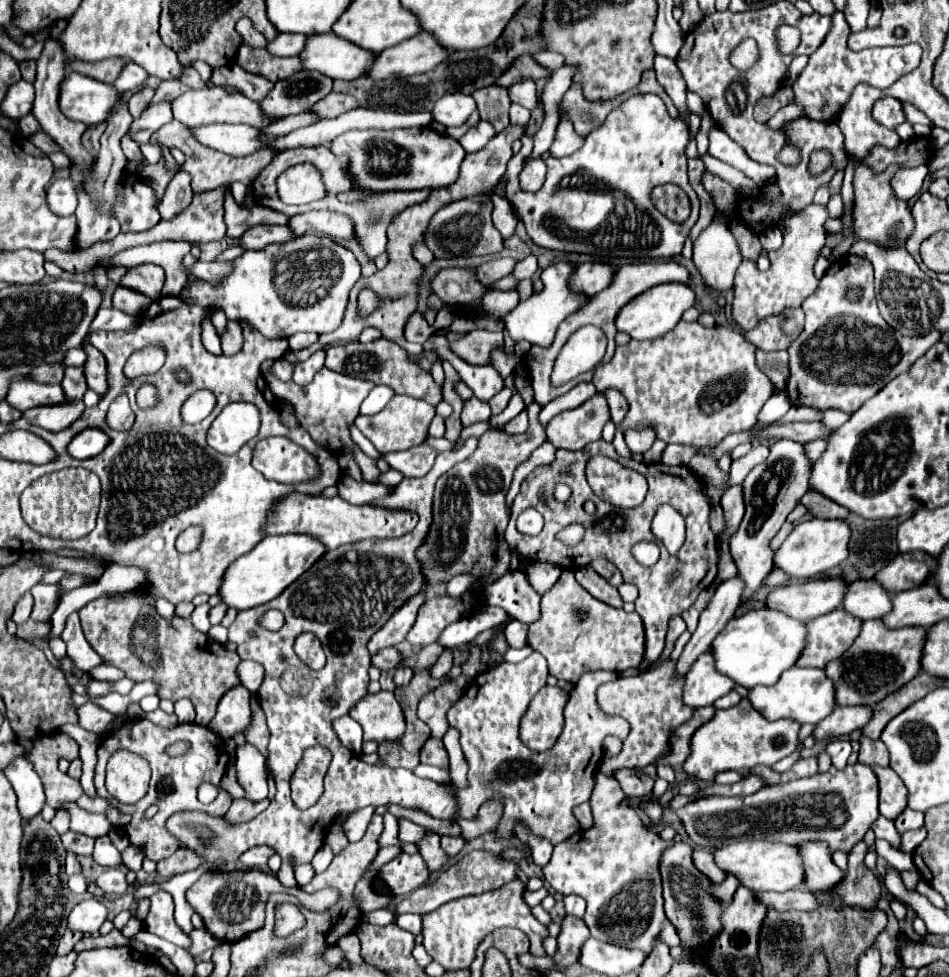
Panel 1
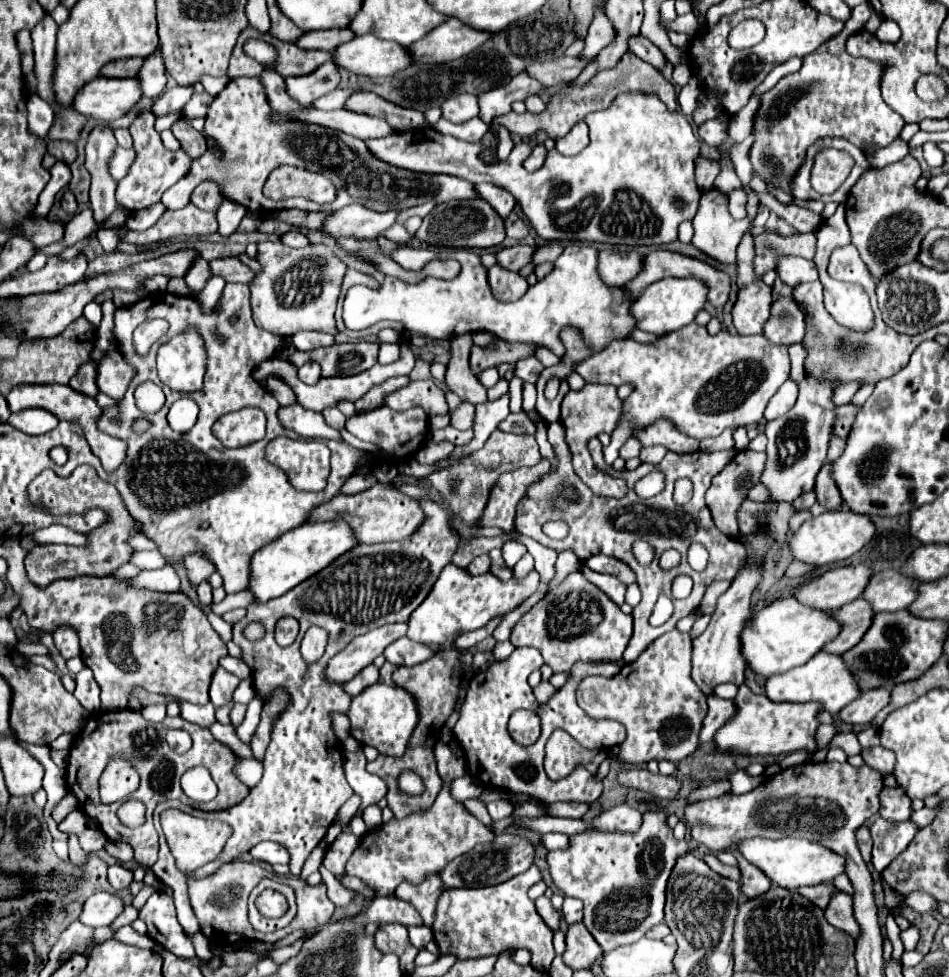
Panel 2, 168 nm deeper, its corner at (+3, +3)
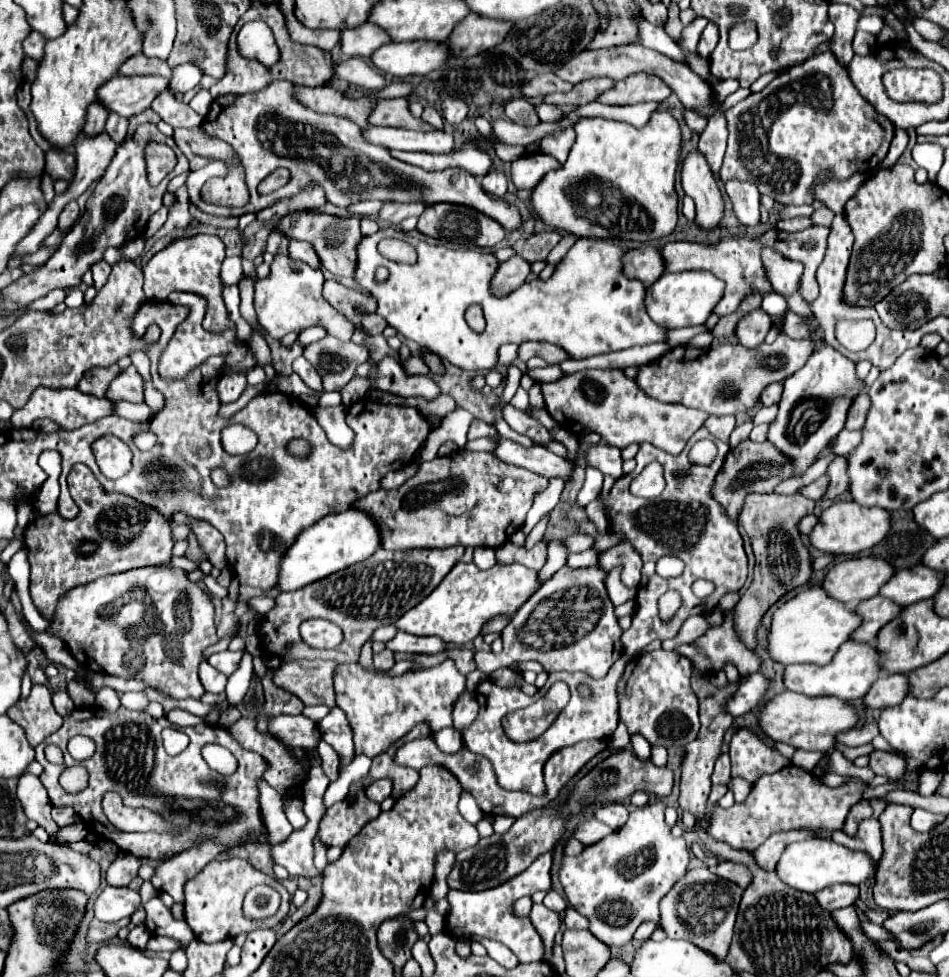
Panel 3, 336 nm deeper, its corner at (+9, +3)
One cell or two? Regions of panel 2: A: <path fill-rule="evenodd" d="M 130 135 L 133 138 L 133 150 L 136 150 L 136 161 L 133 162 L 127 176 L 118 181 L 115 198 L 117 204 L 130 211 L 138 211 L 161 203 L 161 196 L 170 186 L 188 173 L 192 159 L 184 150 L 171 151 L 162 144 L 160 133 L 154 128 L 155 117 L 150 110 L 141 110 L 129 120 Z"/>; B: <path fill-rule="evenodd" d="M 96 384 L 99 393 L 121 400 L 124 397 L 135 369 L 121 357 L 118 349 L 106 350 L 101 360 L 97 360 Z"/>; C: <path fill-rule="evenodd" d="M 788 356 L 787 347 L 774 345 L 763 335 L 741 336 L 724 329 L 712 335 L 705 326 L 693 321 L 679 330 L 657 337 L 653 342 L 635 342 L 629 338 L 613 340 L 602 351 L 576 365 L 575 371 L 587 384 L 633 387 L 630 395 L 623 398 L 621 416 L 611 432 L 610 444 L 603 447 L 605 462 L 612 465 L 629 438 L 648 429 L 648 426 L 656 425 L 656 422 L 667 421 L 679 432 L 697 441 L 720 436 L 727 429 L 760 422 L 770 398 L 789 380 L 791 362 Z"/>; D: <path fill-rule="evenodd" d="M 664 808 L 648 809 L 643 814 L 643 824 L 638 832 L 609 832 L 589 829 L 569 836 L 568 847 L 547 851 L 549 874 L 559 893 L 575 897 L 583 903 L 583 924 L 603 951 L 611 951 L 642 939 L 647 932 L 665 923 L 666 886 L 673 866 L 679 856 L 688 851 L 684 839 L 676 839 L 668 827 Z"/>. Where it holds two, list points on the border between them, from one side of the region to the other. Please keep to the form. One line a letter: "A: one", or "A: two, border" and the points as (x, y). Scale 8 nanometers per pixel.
A: one
B: one
C: one
D: one

